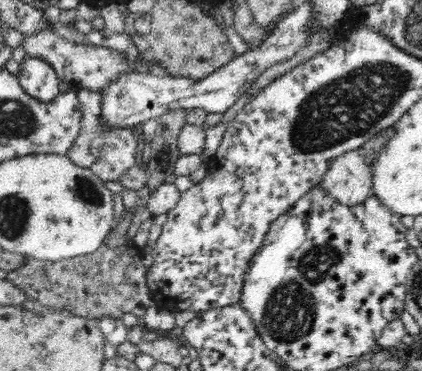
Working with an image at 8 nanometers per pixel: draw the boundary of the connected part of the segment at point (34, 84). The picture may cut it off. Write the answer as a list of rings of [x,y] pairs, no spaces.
[[[26,55],[16,76],[29,96],[49,103],[59,94],[60,78],[55,69],[42,58]]]

